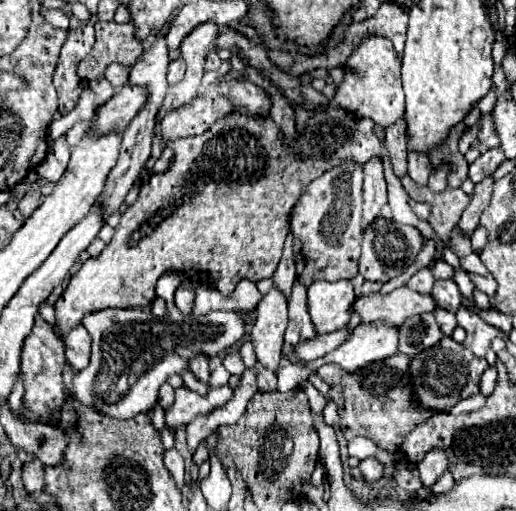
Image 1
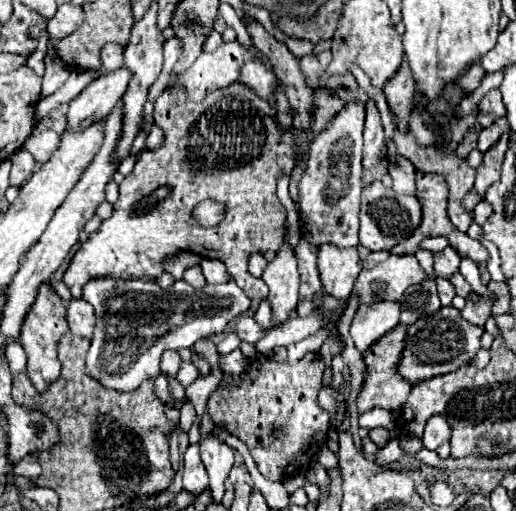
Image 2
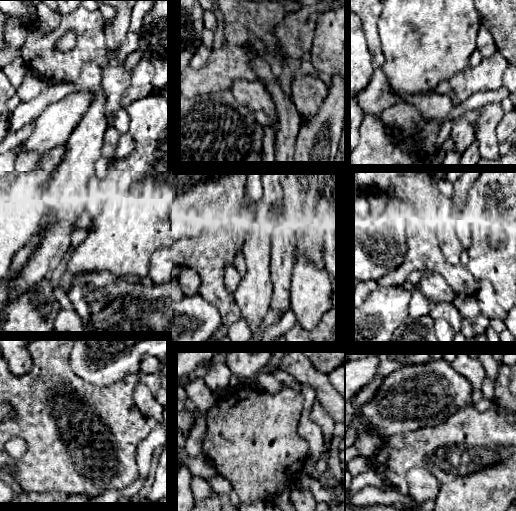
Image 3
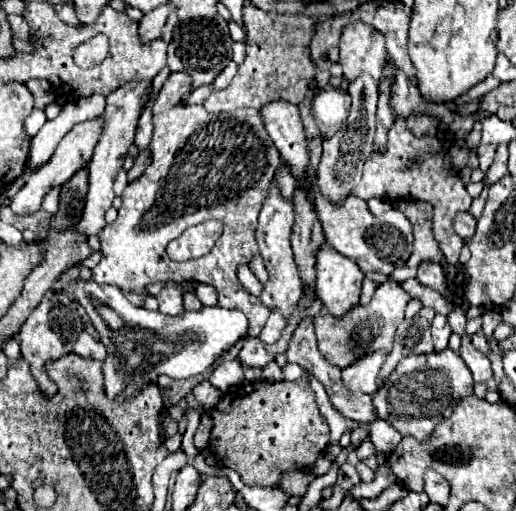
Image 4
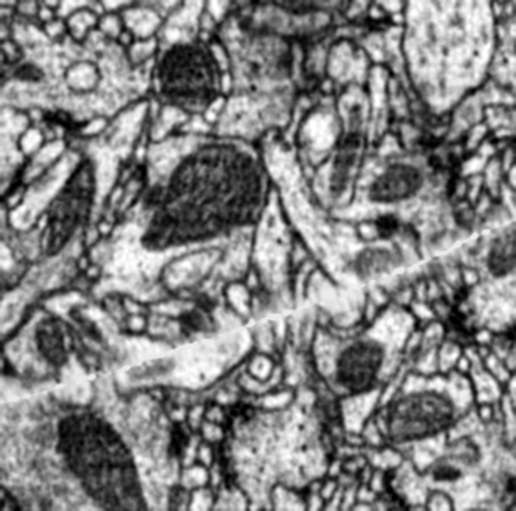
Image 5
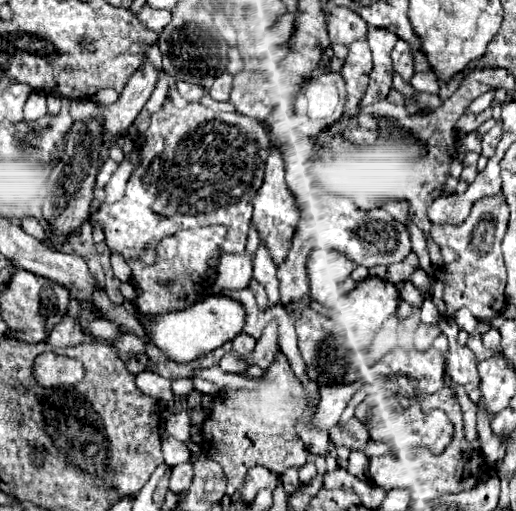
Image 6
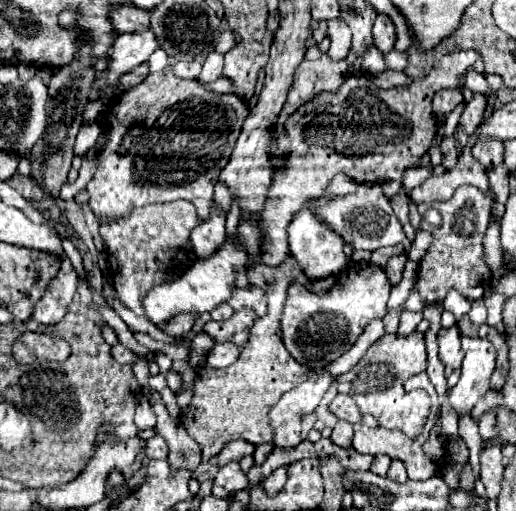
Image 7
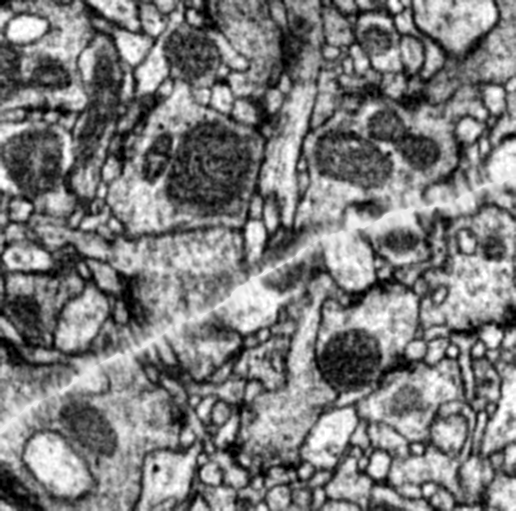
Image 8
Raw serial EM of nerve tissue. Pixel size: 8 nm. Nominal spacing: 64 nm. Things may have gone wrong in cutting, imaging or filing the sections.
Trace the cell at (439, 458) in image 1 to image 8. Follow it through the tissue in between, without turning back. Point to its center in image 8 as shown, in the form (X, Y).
(443, 500)

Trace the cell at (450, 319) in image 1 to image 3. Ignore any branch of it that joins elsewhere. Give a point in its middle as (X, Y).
(445, 331)

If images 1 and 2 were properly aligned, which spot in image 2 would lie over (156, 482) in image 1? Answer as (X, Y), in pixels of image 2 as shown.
(151, 455)

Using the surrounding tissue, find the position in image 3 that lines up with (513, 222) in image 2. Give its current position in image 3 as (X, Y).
(503, 252)

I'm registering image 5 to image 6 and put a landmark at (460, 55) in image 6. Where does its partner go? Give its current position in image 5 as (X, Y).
(457, 82)

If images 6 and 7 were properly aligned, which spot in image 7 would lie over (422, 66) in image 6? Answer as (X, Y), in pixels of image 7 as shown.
(399, 45)

